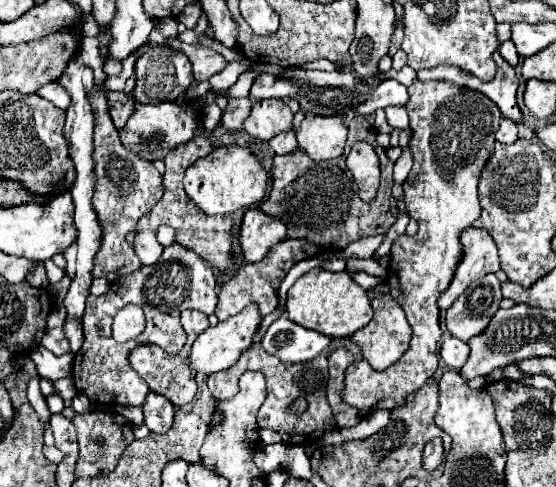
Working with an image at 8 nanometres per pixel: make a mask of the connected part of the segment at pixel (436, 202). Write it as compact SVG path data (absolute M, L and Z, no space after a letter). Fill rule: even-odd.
M416 80L412 86L408 86L408 92L410 100L406 108L412 128L408 148L412 152L414 166L402 188L406 210L410 218L418 222L418 232L414 236L400 234L392 242L386 282L392 298L400 302L402 310L406 312L406 318L412 326L412 340L402 358L384 372L376 372L366 360L358 360L348 366L342 402L356 408L360 416L368 416L378 408L394 410L404 406L406 398L436 374L436 348L442 336L440 308L436 302L448 290L456 266L462 260L462 232L474 226L474 222L480 218L478 180L482 168L494 152L494 134L502 116L490 98L468 88L460 88L452 82Z

